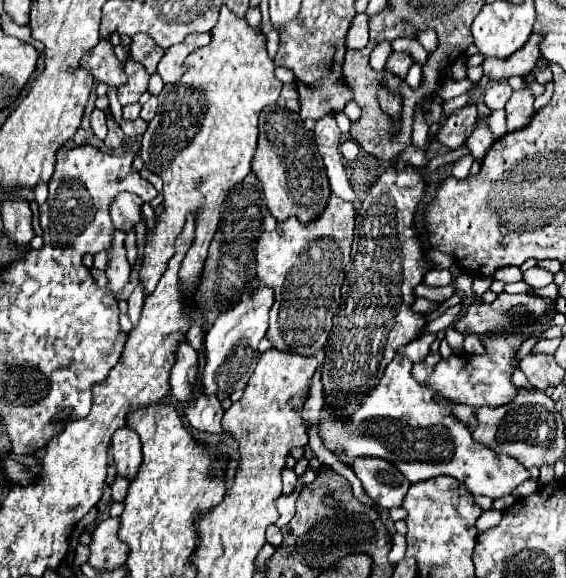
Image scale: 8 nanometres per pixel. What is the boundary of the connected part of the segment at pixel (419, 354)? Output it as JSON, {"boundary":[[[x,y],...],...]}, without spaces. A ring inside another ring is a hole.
{"boundary":[[[425,333],[421,339],[417,339],[417,341],[409,343],[409,345],[405,345],[405,347],[401,347],[397,353],[403,353],[403,355],[409,357],[413,363],[417,363],[417,361],[421,361],[421,359],[429,353],[429,347],[431,347],[431,343],[433,343],[435,339],[437,339],[435,333]]]}

